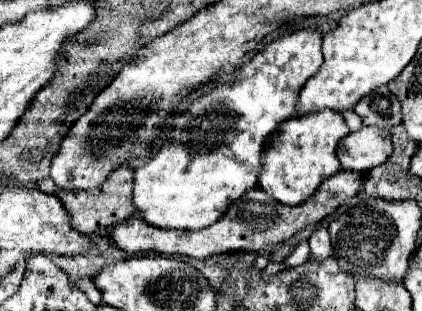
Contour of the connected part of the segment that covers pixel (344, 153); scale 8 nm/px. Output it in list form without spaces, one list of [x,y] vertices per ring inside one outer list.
[[[363,126],[361,130],[351,132],[341,140],[337,158],[343,170],[369,172],[371,168],[383,164],[391,156],[391,152],[391,132],[375,126]]]

